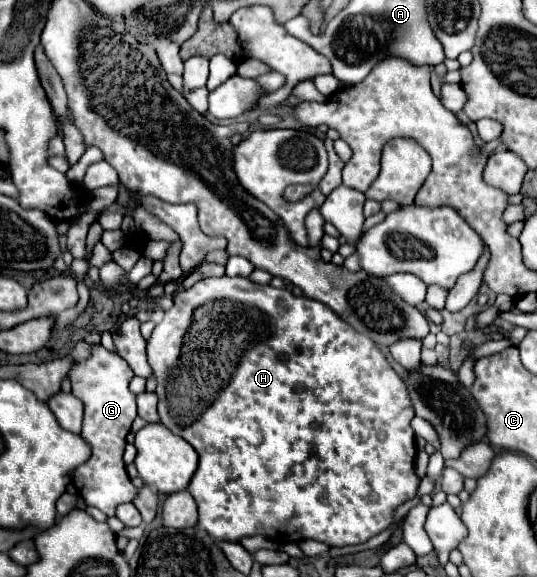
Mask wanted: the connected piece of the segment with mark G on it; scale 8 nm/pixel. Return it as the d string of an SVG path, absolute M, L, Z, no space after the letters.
M101 344L91 346L91 358L75 362L71 370L73 396L79 396L85 408L81 436L91 446L91 458L75 468L73 482L85 504L99 508L107 516L113 516L119 504L131 502L137 494L137 488L131 484L123 464L125 436L137 416L135 396L129 392L129 380L133 376L135 374L129 364L119 354L107 352Z

